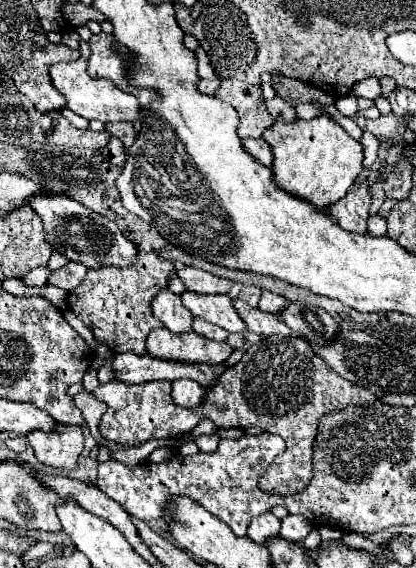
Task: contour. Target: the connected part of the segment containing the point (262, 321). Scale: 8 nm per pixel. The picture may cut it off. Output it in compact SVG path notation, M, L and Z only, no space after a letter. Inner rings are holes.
M234 300L232 302L238 316L242 318L242 322L246 322L246 328L250 332L256 332L260 336L272 336L272 334L282 334L282 336L300 336L302 334L294 334L294 330L290 330L276 314L266 314L260 308L252 308L242 300Z

